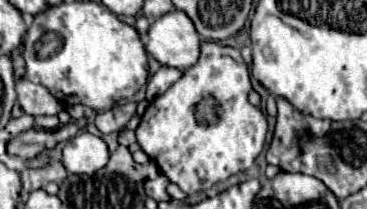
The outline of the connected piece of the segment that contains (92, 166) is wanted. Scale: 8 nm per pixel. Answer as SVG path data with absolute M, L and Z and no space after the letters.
M81 132L63 148L63 166L71 174L93 174L109 160L109 150L103 138Z

